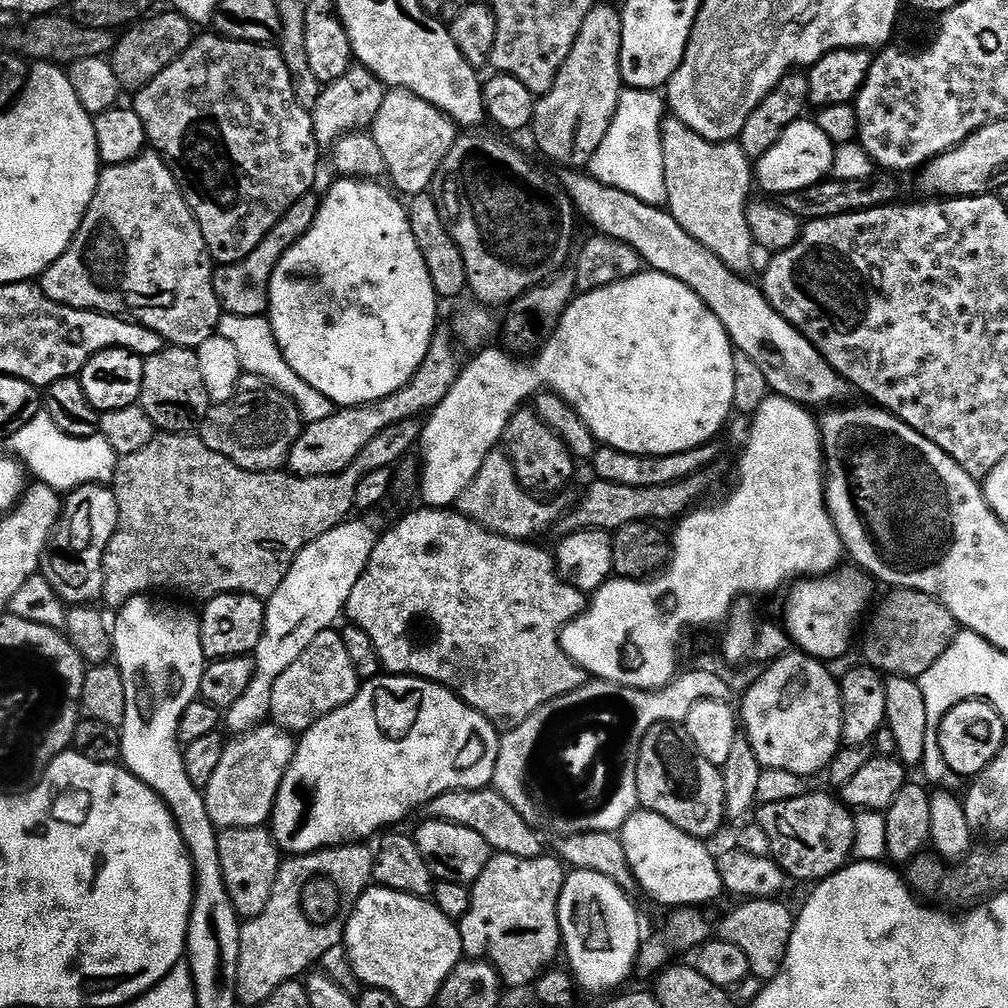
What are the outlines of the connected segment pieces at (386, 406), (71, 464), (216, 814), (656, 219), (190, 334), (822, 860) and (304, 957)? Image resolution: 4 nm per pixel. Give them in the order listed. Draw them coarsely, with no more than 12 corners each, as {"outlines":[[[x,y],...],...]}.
{"outlines":[[[437,327],[422,366],[381,400],[307,425],[294,476],[338,474],[386,426],[431,413],[462,359]],[[43,408],[6,447],[62,494],[109,485],[119,456],[99,432],[67,435]],[[229,739],[202,789],[217,829],[267,825],[296,740]],[[563,175],[579,219],[690,286],[769,389],[816,410],[852,385],[757,285],[663,207]],[[155,151],[101,171],[38,287],[195,350],[214,261]],[[824,792],[759,805],[770,855],[819,882],[853,859],[856,820]],[[360,842],[280,865],[240,925],[237,1001],[258,1006],[343,941],[372,883]]]}

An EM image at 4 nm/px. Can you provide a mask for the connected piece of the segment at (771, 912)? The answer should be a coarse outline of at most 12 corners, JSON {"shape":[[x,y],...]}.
{"shape":[[745,899],[721,918],[719,939],[770,981],[790,946],[794,912]]}

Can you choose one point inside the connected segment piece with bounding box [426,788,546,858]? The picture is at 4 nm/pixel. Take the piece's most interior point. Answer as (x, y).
(491, 816)

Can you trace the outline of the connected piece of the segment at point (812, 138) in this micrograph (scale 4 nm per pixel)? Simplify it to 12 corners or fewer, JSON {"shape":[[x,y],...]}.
{"shape":[[796,120],[754,164],[761,193],[783,198],[832,171],[836,148]]}

